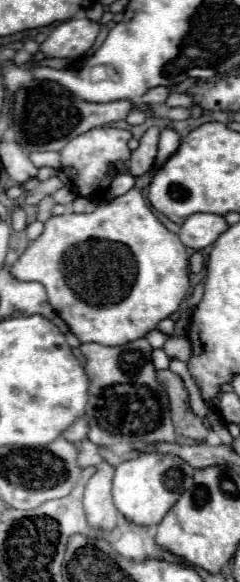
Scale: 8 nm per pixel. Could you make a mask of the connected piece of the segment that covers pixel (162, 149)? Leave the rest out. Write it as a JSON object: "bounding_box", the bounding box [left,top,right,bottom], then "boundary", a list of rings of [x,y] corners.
{"bounding_box":[155,131,181,165],"boundary":[[[177,131],[163,133],[163,139],[159,141],[155,165],[163,165],[167,161],[167,157],[171,157],[171,153],[175,153],[175,149],[179,149],[179,141],[181,141],[181,135]]]}

